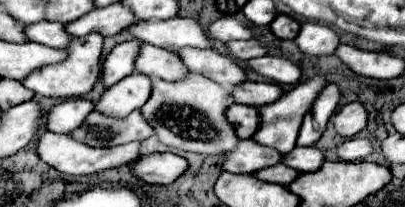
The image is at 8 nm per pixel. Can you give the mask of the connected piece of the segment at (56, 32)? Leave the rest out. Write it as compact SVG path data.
M52 21L28 25L26 35L30 41L36 41L36 43L42 43L48 47L56 47L56 49L68 47L68 43L72 39L72 35L68 35L68 31L66 31L66 25L52 23Z

